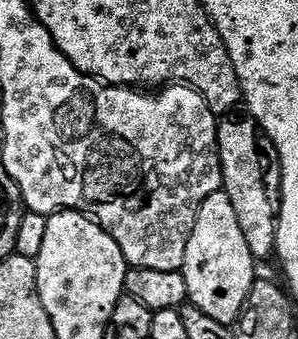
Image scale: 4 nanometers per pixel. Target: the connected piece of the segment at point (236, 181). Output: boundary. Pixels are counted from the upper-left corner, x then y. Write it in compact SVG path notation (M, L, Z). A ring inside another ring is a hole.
M229 112L219 119L216 128L216 143L220 149L220 163L222 164L222 180L224 181L223 190L226 192L226 196L230 196L230 204L234 204L234 212L238 216L238 224L242 228L242 237L246 239L246 245L250 247L250 252L258 260L264 260L264 258L272 258L276 252L276 223L278 221L278 210L274 205L274 198L268 195L268 186L264 183L264 162L260 159L260 138L258 133L258 127L256 125L256 119L247 112Z

